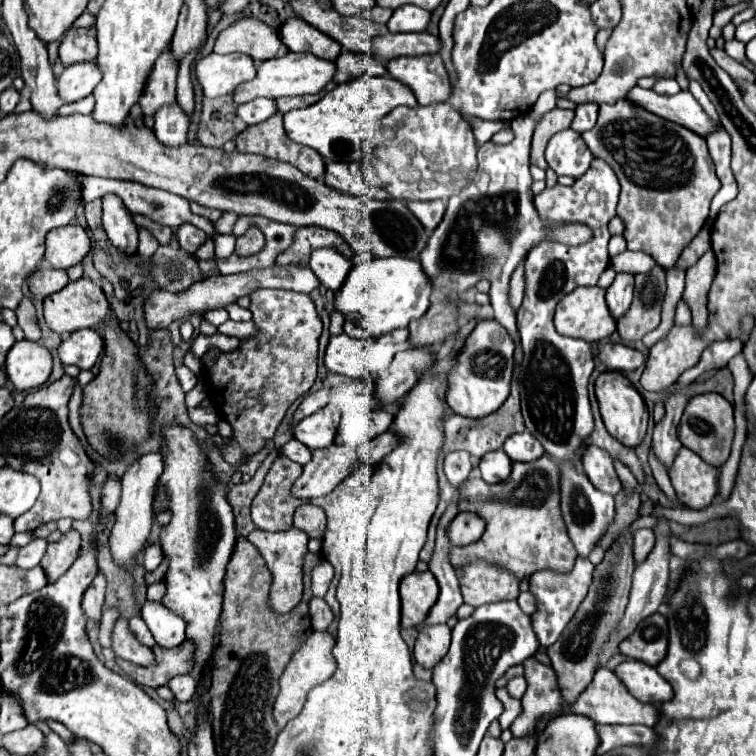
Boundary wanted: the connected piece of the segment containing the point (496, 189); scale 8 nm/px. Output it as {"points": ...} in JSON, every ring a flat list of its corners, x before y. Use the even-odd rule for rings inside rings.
{"points":[[520,116,510,122,516,138,506,144,498,146,494,142,486,142,478,148,478,170,472,182,462,188,456,196,450,198,446,214,438,228,432,232,426,248,420,254,420,262,424,264,424,272,430,276,434,288,444,292,446,296,452,296,454,292,464,292,472,288,480,278,488,278,492,282,490,288,490,302,494,308,494,318,508,330,512,336,518,352,522,350,518,330,516,330,516,310,510,306,510,276,518,262,528,254,530,246,536,246,536,242,542,242,548,238,546,230,542,228,542,222,536,214,536,208,532,204,532,176,530,176,530,142,534,132,534,122,528,116]]}

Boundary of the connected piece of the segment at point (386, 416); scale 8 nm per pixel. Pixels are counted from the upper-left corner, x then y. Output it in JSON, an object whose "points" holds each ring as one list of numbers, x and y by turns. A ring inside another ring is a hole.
{"points":[[374,410,374,412,372,412,372,422,376,424,376,426,374,426,374,428,376,428,374,434,380,434,380,432,384,432,384,430,390,428,390,424,392,424,392,414,386,412,386,410],[380,426,384,426,384,430,380,430]]}

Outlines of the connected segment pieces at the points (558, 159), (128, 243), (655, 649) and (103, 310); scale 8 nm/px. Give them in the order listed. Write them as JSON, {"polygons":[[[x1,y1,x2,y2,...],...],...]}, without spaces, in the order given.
{"polygons":[[[568,128,554,134,546,148,546,162,558,176,580,178,590,168,594,156,582,136]],[[116,194,102,196,102,224,110,242,122,252,136,252,138,228,132,214]],[[652,614,644,618,632,636,620,642,620,652,628,658,644,660,658,666,668,654,668,620,662,614]],[[80,278,76,282,68,282,60,292,50,294,44,300,44,320,50,330,58,334,70,334,84,328,100,328,110,312,110,304,100,286,90,282,88,278]]]}

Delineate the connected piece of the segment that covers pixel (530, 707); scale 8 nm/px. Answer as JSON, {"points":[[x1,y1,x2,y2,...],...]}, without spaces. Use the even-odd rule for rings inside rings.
{"points":[[528,658,524,662,524,678,528,682,528,690,522,696,524,712,510,726,516,738,534,734,532,726,536,726,536,718,540,718,540,714,556,714,556,710,560,710,556,674,550,666,544,666,538,660]]}

